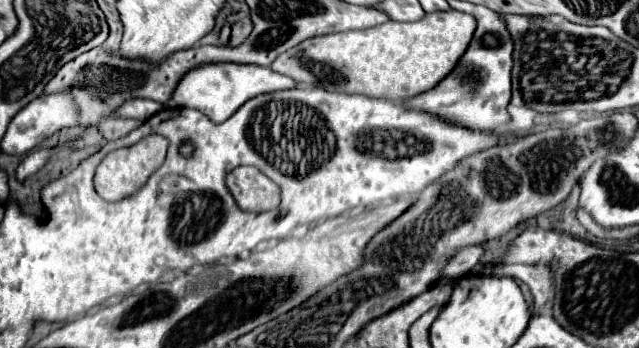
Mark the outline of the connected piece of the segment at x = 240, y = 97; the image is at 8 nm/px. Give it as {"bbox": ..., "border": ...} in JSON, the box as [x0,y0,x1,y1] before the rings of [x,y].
{"bbox":[164,63,298,123],"border":[[[220,63],[220,65],[204,65],[200,69],[194,69],[192,73],[184,75],[184,81],[176,87],[176,93],[172,95],[172,101],[164,107],[194,107],[200,109],[204,115],[208,115],[214,123],[226,121],[232,113],[236,113],[246,101],[264,95],[274,93],[282,89],[294,89],[298,83],[282,73],[272,71],[270,67],[260,65],[238,65],[238,63]]]}

